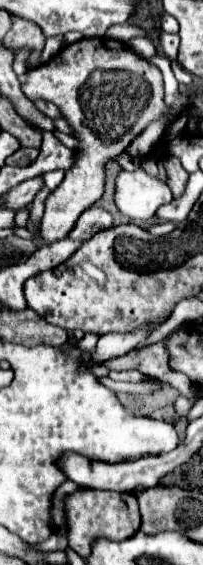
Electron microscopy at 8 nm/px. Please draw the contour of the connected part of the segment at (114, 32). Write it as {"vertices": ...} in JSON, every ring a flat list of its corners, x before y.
{"vertices":[[129,22,110,26,105,34,106,38,123,43,127,43,129,40,140,36,144,37,145,31,140,27,130,24]]}

